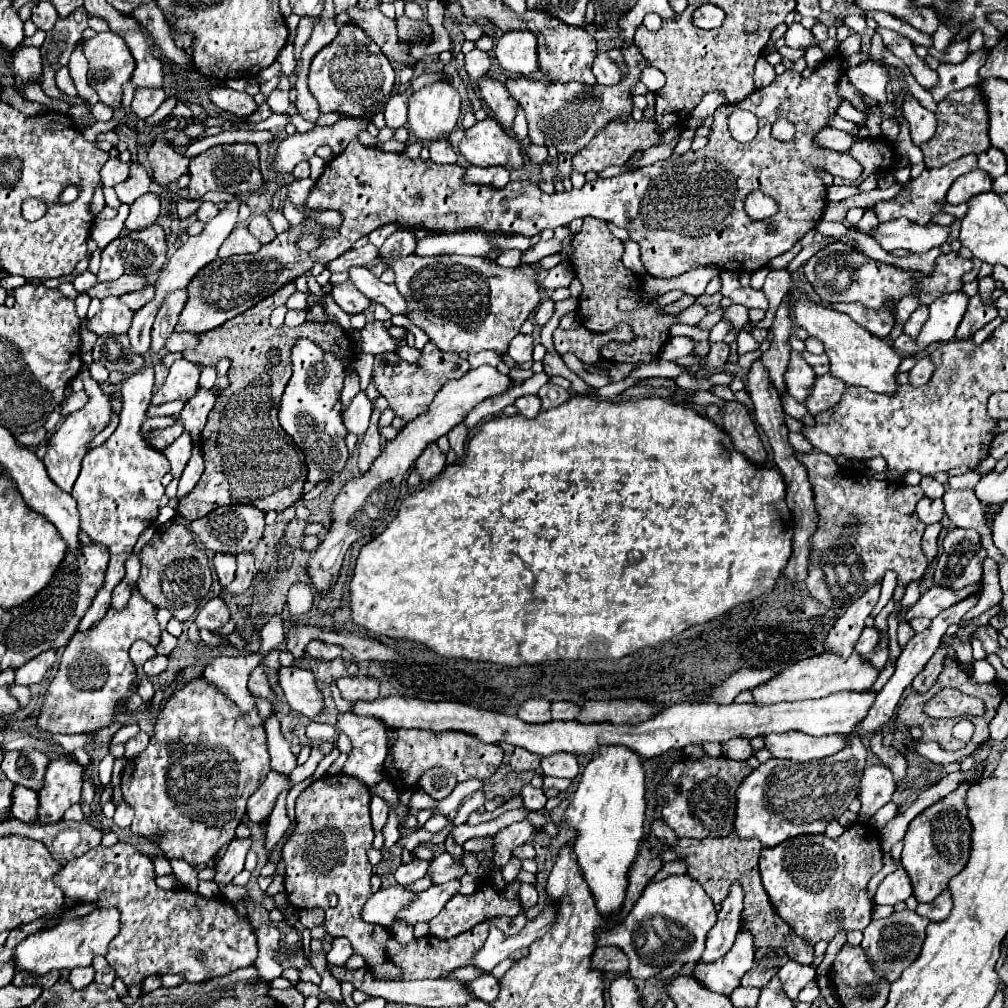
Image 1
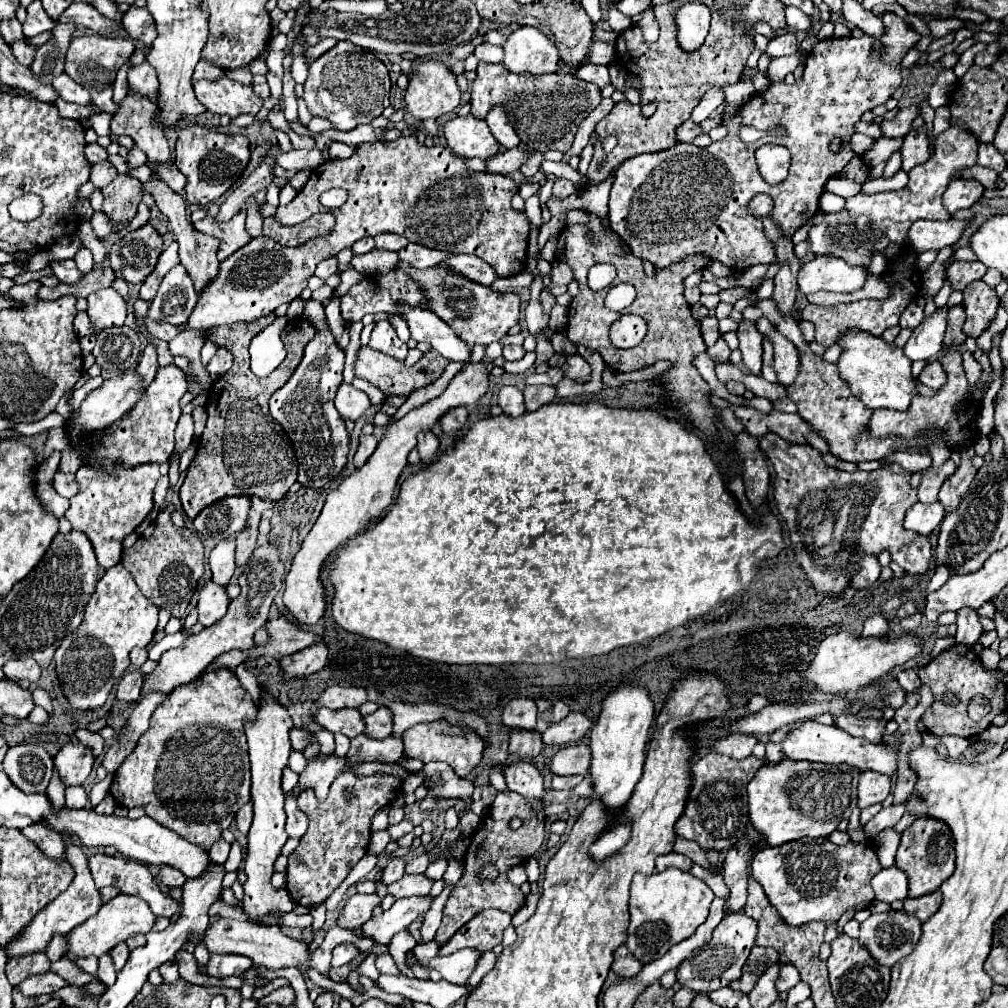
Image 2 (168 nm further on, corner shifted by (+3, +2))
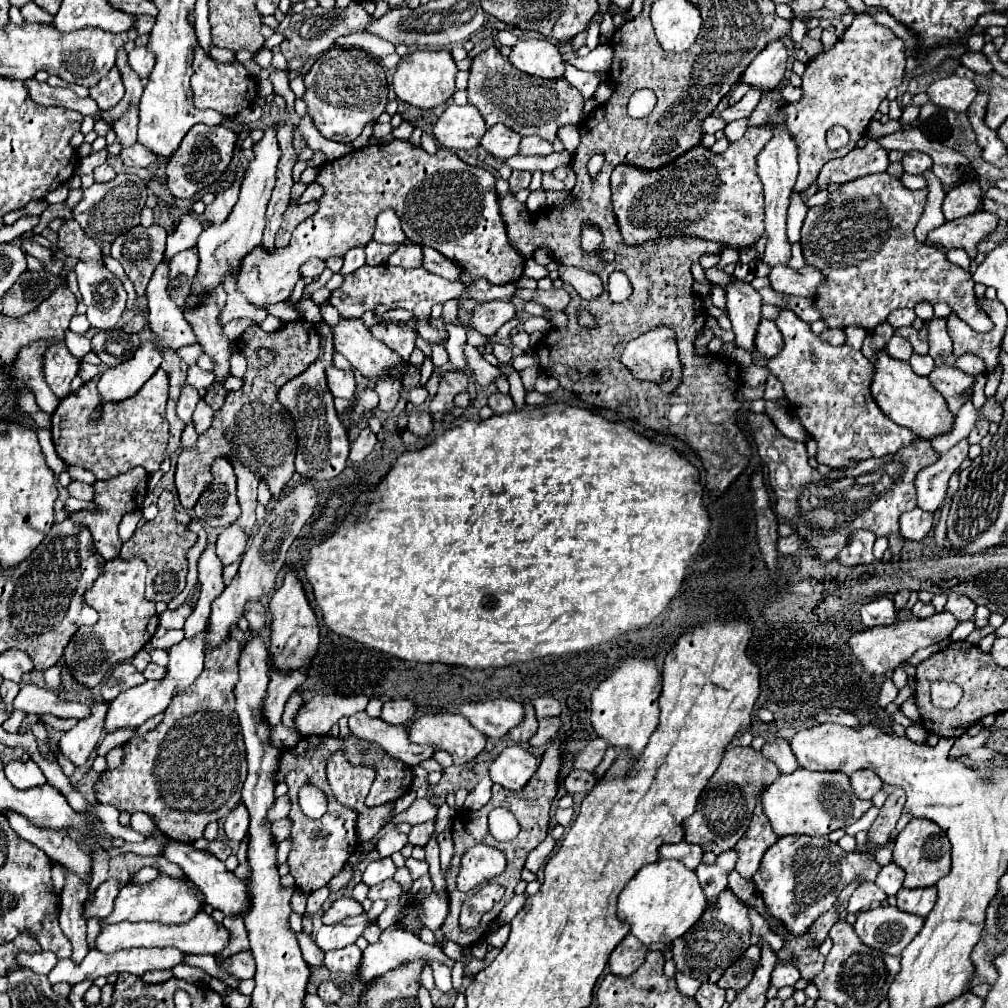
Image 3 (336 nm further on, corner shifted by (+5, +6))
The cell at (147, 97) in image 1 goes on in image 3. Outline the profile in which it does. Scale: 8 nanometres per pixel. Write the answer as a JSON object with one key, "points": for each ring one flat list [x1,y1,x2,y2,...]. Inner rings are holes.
{"points":[[136,47,134,51,130,51,128,61,140,79,146,79,154,67,154,55,146,47]]}

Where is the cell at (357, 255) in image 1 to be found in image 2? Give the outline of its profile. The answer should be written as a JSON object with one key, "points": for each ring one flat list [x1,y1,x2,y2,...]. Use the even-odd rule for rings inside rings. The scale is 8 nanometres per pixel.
{"points":[[336,257,324,259,324,261,316,267,316,271,314,271,314,275,320,277,320,279,328,279,328,277,334,275,334,273,336,273]]}

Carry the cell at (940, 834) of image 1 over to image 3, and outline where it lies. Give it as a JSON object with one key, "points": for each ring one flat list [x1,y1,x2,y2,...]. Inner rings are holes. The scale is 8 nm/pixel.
{"points":[[914,817,894,841,894,859,896,857,898,857,898,865,906,871,904,887,908,889,930,887,936,885,936,881,948,875,950,871,950,841,934,821]]}

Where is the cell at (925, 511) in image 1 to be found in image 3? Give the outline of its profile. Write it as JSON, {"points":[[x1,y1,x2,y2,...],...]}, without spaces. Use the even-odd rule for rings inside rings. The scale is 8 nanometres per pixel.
{"points":[[914,507,912,511,906,511,900,517,900,533,908,541,920,541,928,535,928,531,932,527,932,521,934,521,932,513,924,511,920,507]]}

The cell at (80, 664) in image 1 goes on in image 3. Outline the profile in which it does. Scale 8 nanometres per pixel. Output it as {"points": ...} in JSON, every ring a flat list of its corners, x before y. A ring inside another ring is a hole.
{"points":[[116,557,104,565,94,585,86,591,84,601,98,611,100,619,92,627,80,627,64,649,64,661,70,675,84,687,98,687,110,667,120,661,130,661,154,637,158,629,158,613,154,603,144,597,144,579,146,563,142,559,124,561]]}

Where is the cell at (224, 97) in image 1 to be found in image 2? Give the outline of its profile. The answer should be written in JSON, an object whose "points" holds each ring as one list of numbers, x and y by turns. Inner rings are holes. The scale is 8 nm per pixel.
{"points":[[220,77,218,81,198,81,194,85,198,101,210,111,218,115,238,117,242,113,256,115,262,109,262,99,252,91,250,85,242,85,228,77]]}

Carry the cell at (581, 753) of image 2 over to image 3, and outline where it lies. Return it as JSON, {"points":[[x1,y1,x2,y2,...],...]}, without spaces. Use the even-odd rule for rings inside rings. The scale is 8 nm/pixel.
{"points":[[594,737,588,741,588,745,574,753,574,769,584,769,584,771,594,771,598,767,598,763,602,761,604,757,604,751,606,751,606,743,604,739,600,737]]}

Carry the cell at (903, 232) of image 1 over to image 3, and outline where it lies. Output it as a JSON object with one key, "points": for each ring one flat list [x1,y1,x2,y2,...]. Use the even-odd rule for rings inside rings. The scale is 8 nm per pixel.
{"points":[[978,211,954,221,946,221,944,225,932,229,928,233,928,243,944,245,944,249,962,247,968,255,976,257,976,245,982,237,986,237,998,225,998,217,988,211]]}

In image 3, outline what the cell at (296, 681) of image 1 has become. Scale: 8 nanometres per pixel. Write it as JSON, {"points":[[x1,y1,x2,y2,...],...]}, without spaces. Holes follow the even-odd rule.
{"points":[[364,711,348,717,348,727,356,737,370,743,378,743,390,757,406,763,408,767,418,765,436,751,432,747,420,747,410,743,408,731,402,725,388,725,380,719,368,717]]}

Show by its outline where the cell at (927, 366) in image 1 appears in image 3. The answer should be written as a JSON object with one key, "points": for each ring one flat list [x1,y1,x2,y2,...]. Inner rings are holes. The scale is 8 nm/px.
{"points":[[936,365,934,371,928,375,928,379,934,385,934,389,940,391,940,395,946,399,948,409,954,415,964,405,964,401,958,395,974,383,974,379,970,375,962,373,960,369,952,367,952,365]]}

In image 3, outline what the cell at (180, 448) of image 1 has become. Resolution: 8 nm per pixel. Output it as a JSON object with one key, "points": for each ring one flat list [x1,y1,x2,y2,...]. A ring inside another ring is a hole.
{"points":[[184,385,184,387,182,387,180,401,178,401,178,407,176,407,178,417,180,417,182,421,186,421,186,423,192,423,192,413,194,413,194,409,196,409,198,401,200,401,198,391,196,391,196,389,192,389,190,385]]}

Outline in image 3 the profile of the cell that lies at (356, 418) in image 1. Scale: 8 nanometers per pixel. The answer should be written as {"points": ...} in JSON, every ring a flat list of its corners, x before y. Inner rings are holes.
{"points":[[338,367,328,369,328,387,334,397,352,401,356,397,356,381,352,371,342,371]]}

